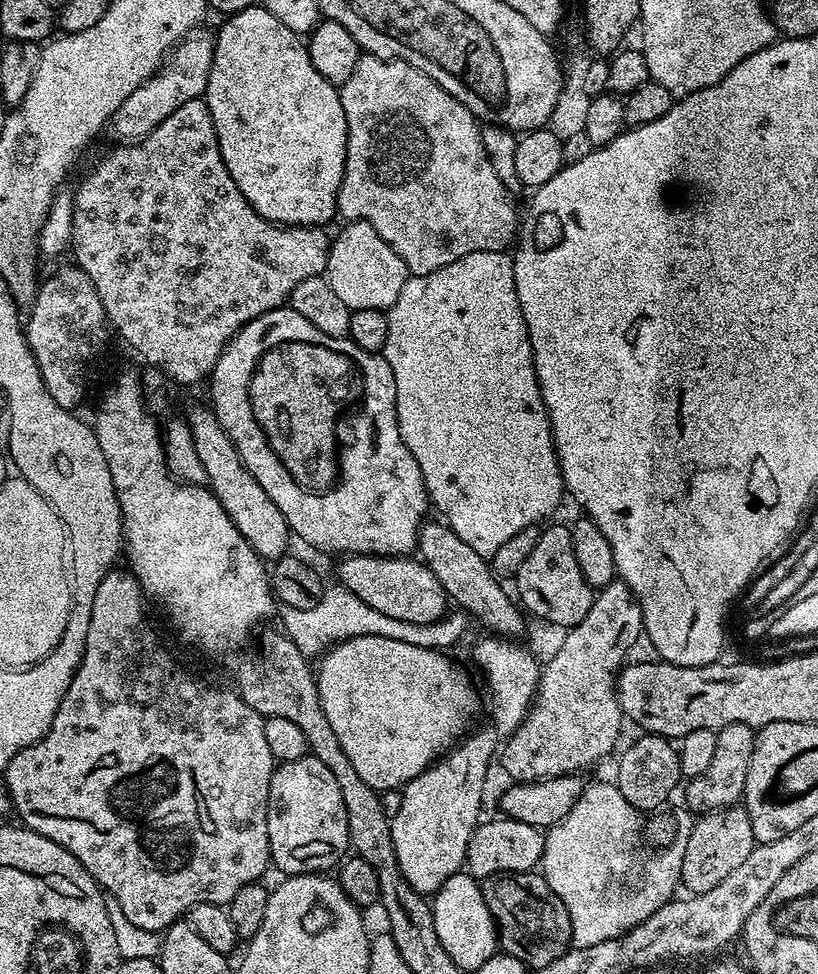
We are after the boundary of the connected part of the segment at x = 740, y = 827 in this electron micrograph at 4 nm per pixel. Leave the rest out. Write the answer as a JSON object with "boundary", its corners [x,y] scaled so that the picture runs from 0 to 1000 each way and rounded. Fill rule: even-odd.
{"boundary":[[[896,828],[894,830],[880,830],[875,834],[862,834],[855,839],[856,842],[846,851],[839,854],[841,863],[839,864],[839,878],[834,880],[834,897],[831,898],[833,909],[842,917],[850,918],[873,914],[878,906],[885,905],[901,889],[917,878],[917,873],[925,868],[922,860],[922,852],[917,848],[917,836],[908,828]]]}

